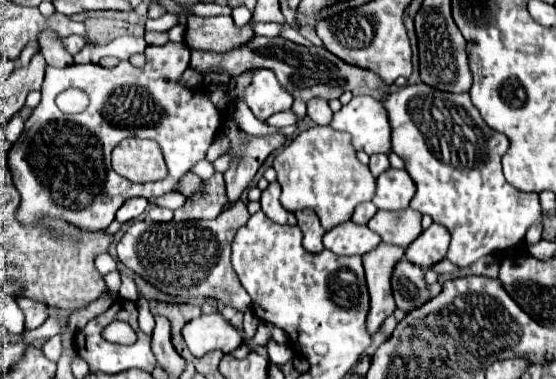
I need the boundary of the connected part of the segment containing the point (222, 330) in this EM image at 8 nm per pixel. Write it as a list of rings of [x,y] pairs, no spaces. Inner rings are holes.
[[[202,314],[186,324],[184,340],[194,356],[204,356],[212,350],[222,350],[224,354],[240,346],[238,330],[222,318],[222,314]]]

